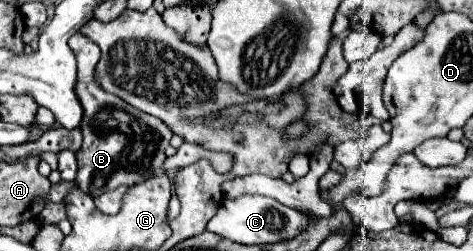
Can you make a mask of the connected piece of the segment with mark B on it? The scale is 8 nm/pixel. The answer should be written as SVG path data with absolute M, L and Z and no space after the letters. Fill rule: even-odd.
M74 51L78 61L78 83L76 95L82 105L82 121L80 129L84 135L82 149L76 153L78 159L78 175L72 182L52 184L50 188L50 201L62 203L64 197L70 193L72 187L82 189L90 197L98 197L106 191L118 187L134 187L156 173L162 171L164 165L164 151L170 145L172 129L154 115L142 113L116 95L106 93L94 81L94 67L100 59L100 51ZM130 161L130 165L126 163Z

